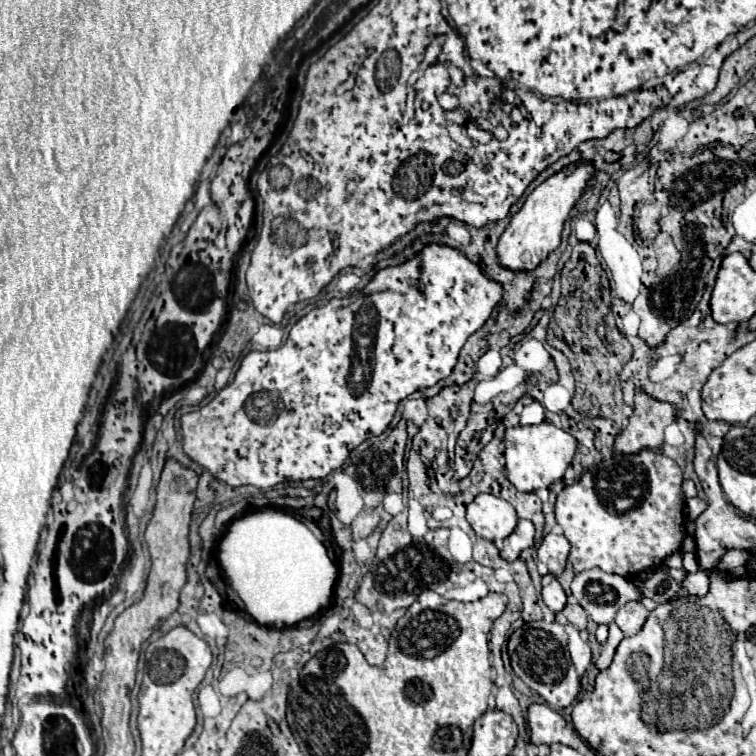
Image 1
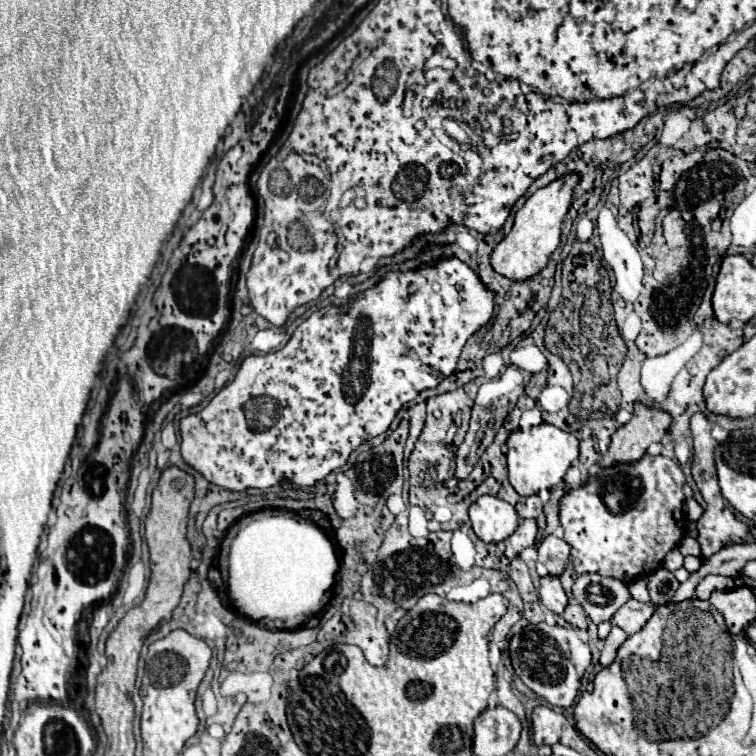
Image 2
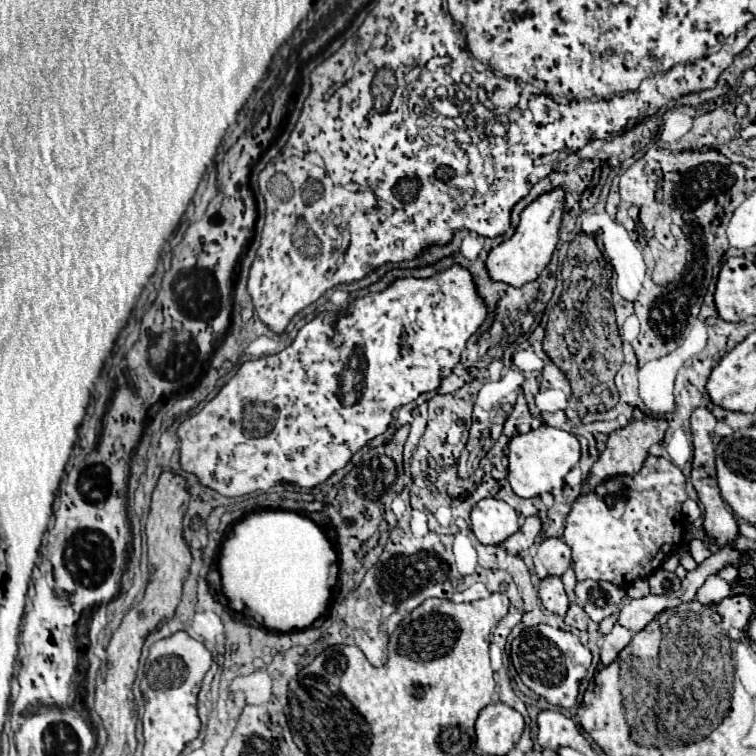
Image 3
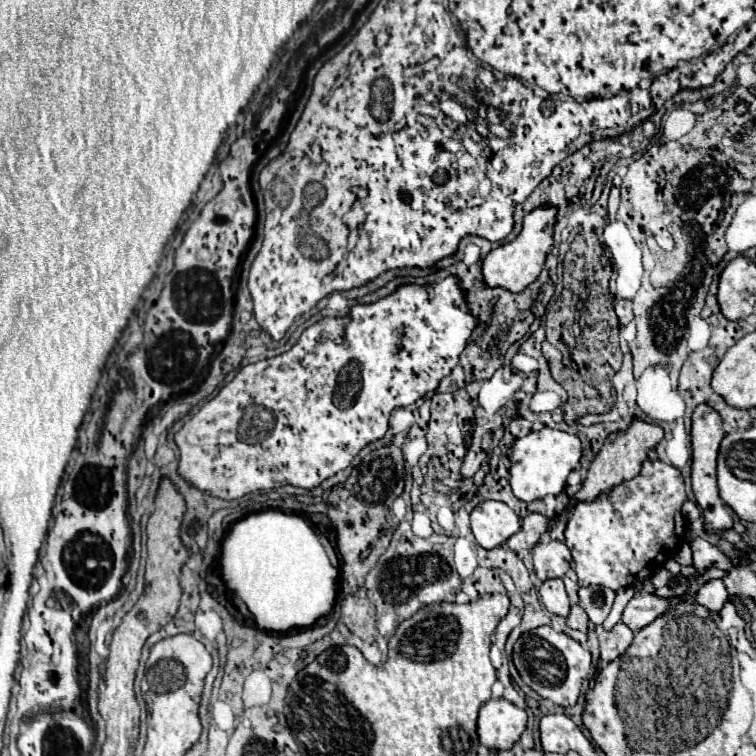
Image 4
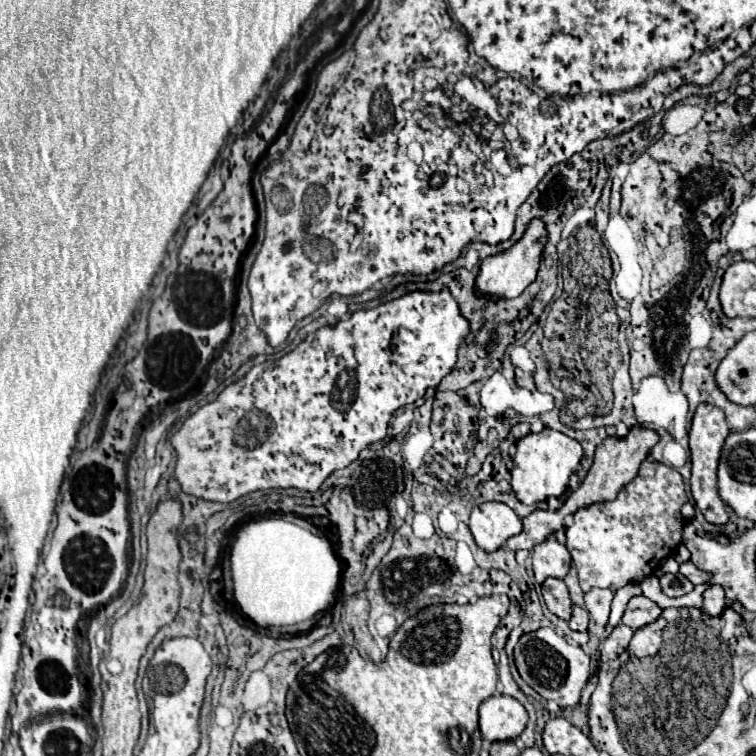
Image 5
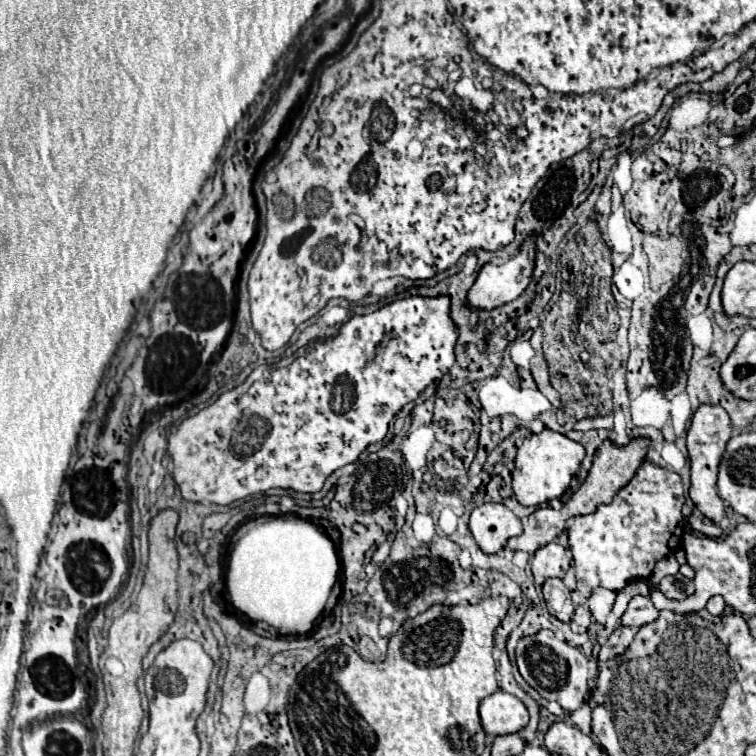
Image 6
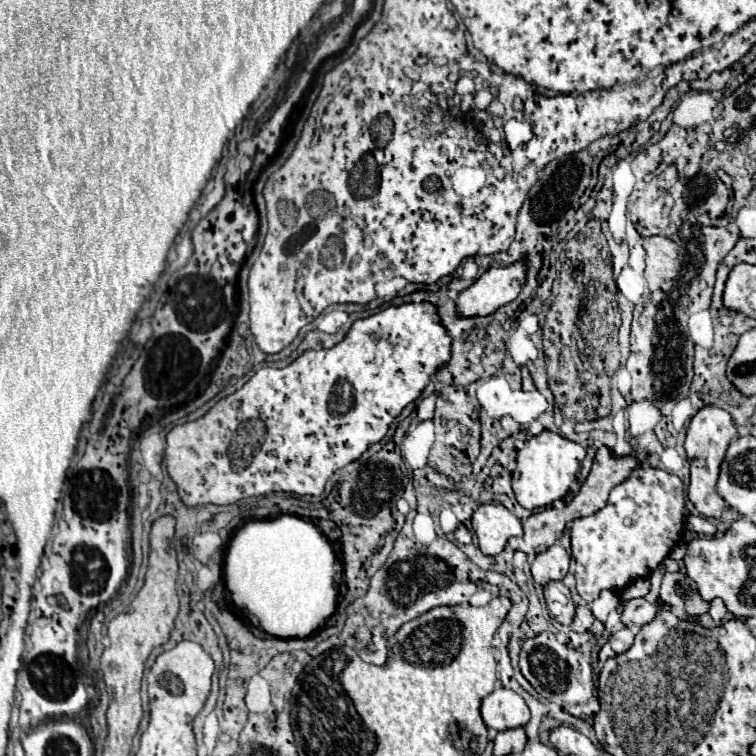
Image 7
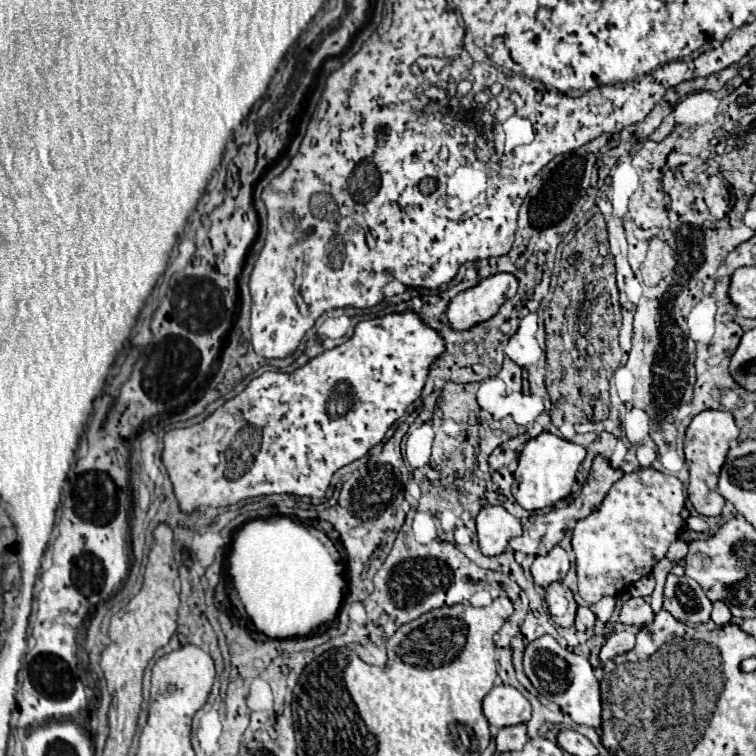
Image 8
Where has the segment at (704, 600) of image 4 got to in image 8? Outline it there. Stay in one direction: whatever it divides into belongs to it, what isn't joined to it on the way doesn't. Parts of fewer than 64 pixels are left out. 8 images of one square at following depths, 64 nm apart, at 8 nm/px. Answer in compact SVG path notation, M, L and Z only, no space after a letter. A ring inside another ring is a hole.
M716 600L716 602L714 602L714 608L712 608L712 620L714 620L718 626L724 626L724 624L730 622L730 618L732 618L730 608L728 608L724 602Z

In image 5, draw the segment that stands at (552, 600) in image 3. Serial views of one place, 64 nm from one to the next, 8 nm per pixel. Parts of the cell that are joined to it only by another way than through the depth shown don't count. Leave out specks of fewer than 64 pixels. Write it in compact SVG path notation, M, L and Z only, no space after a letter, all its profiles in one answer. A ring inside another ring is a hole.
M548 578L542 584L542 598L552 614L556 614L562 620L568 620L572 616L572 602L568 596L568 588L558 578Z

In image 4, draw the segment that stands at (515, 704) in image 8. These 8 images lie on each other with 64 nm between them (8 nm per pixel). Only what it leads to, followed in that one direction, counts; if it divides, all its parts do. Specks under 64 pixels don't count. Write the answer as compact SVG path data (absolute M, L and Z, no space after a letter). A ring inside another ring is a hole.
M488 700L480 708L478 738L488 750L510 750L526 728L526 712L512 702Z

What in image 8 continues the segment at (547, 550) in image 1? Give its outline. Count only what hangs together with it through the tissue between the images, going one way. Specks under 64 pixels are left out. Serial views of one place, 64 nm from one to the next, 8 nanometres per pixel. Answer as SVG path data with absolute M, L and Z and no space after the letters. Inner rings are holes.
M556 544L546 556L536 556L532 564L532 578L538 586L546 588L548 584L562 580L570 568L570 558L562 546Z

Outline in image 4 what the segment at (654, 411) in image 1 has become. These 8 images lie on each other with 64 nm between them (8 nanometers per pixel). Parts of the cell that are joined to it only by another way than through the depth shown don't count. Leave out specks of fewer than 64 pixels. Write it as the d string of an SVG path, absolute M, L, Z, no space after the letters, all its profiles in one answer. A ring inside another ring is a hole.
M634 418L632 424L628 426L628 430L624 432L614 432L606 438L602 450L598 452L598 456L594 458L590 470L588 470L588 476L580 488L580 492L572 498L572 504L578 504L578 502L588 502L588 500L594 500L598 494L602 492L610 492L614 486L618 486L620 482L624 480L632 480L640 468L642 468L642 462L646 460L648 456L648 450L654 448L660 440L664 438L664 430L662 426L658 424L650 424L650 422L644 422L644 420L638 420Z

